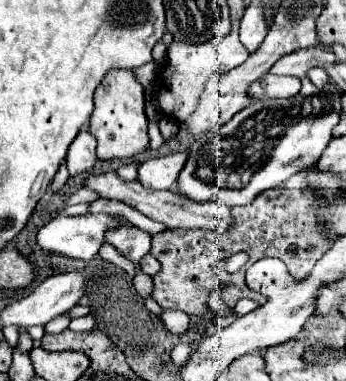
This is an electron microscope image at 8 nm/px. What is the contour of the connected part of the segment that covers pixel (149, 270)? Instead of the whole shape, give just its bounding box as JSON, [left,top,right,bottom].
[139,254,161,276]

